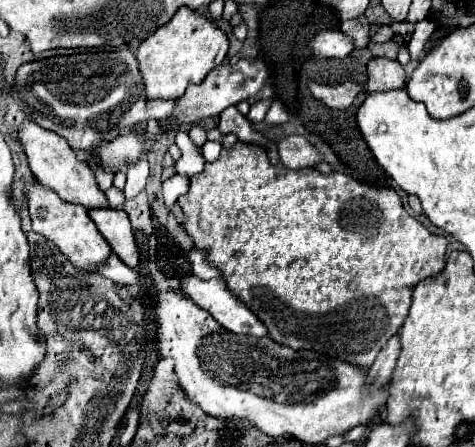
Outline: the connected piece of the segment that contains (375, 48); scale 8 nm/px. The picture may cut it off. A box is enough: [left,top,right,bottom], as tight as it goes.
[369,41,399,59]

